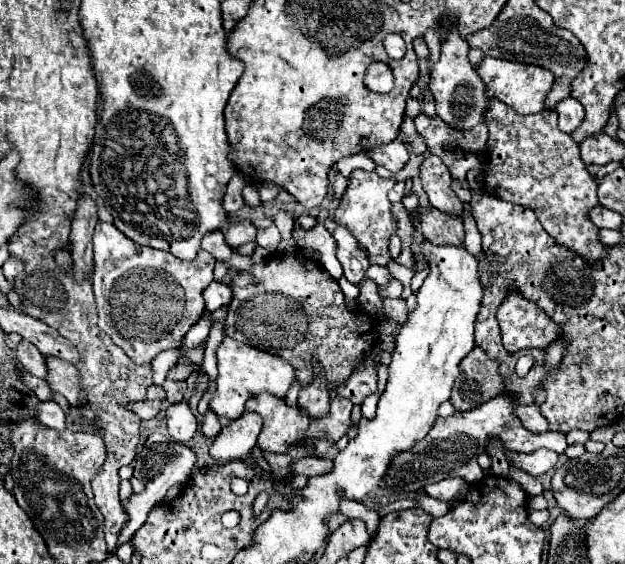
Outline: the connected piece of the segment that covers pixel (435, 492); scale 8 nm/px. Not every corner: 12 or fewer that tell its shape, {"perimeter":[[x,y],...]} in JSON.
{"perimeter":[[443,479],[425,487],[439,501],[451,501],[463,479]]}

